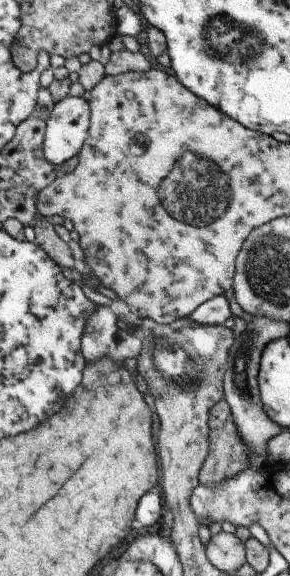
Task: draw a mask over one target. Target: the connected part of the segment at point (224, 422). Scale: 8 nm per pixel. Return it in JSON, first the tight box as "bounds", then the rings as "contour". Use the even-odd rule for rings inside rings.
{"bounds":[198,399,248,487],"contour":[[[224,399],[217,401],[208,412],[208,451],[198,472],[199,484],[207,487],[217,487],[235,473],[248,468],[248,449],[240,441],[232,416]]]}

